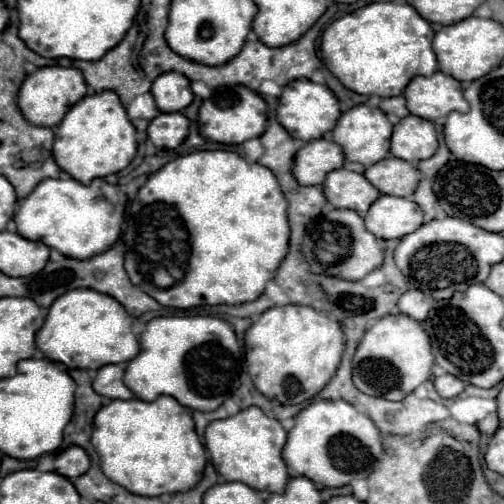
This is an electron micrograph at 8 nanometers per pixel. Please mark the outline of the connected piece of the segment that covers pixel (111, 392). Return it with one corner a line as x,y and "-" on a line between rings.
107,364
105,368
97,370
97,378
93,380
93,390
107,398
119,398
129,400
133,398
133,392
123,384
125,368
121,364

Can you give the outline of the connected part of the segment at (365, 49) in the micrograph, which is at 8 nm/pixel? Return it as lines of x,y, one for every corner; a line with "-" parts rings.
373,2
327,26
321,36
321,56
345,88
365,96
399,96
413,76
431,76
437,70
431,50
433,34
413,6

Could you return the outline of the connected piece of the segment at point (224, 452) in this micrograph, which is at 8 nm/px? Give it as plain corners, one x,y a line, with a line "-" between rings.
257,406
245,408
225,420
215,420
205,430
205,446
211,454
211,462
225,480
243,482
255,490
269,490
275,494
283,492
289,480
287,466
281,458
285,440
287,432
283,426

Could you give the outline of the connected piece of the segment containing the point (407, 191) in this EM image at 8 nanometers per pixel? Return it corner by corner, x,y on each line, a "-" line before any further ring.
393,156
383,158
381,162
365,170
365,178
381,192
391,196
411,196
419,184
419,172
405,160

